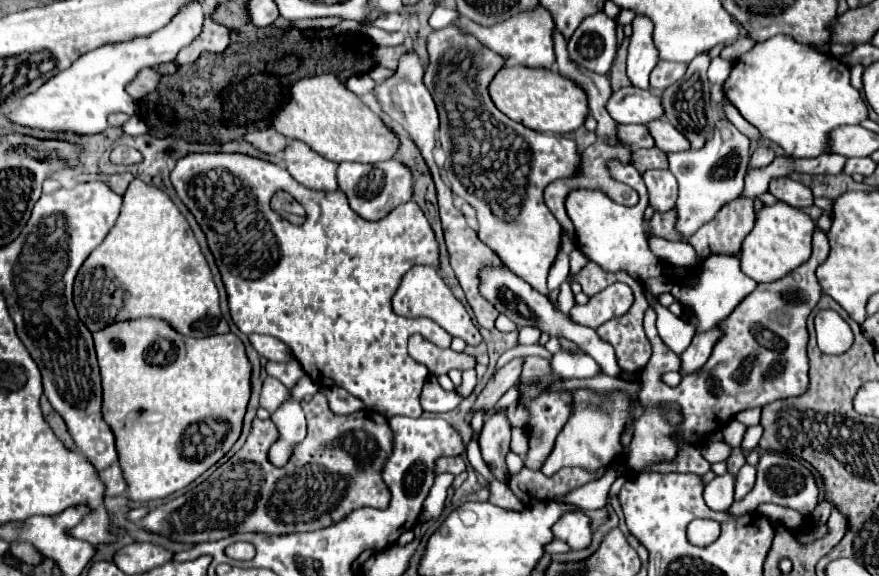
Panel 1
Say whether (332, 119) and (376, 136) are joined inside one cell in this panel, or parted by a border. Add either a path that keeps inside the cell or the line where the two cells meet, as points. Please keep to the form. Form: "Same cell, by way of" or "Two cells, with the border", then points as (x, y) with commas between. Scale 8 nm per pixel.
Same cell, by way of (354, 126)

